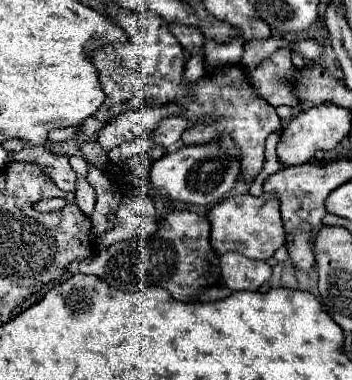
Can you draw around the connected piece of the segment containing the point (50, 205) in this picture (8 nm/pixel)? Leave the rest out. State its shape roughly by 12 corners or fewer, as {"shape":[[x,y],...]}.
{"shape":[[63,199],[39,201],[37,211],[57,211],[63,207]]}

